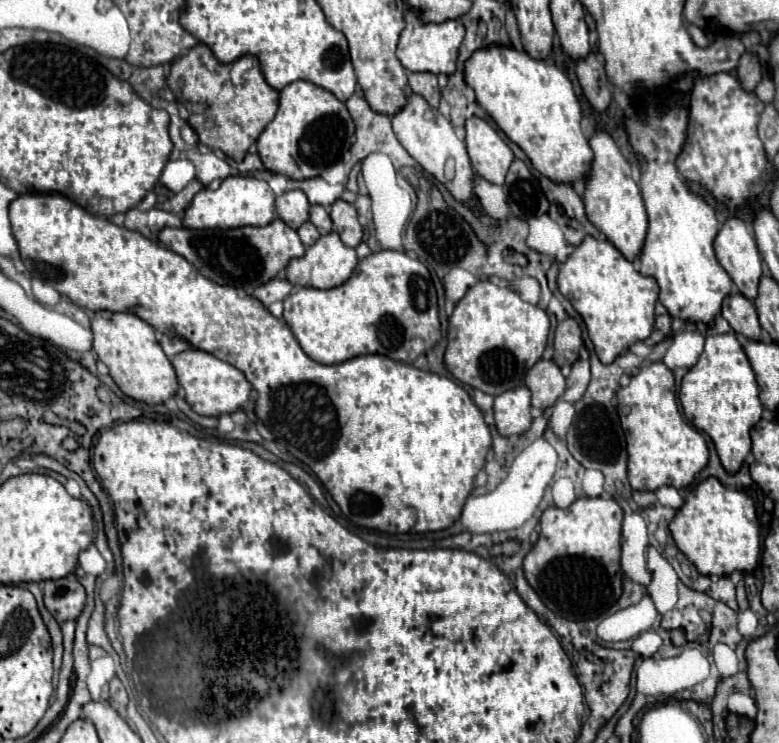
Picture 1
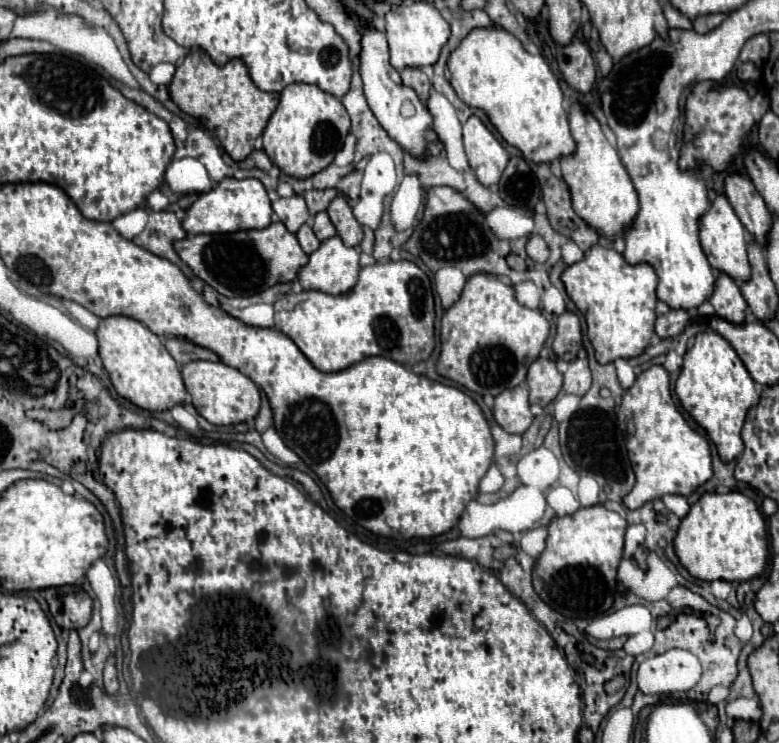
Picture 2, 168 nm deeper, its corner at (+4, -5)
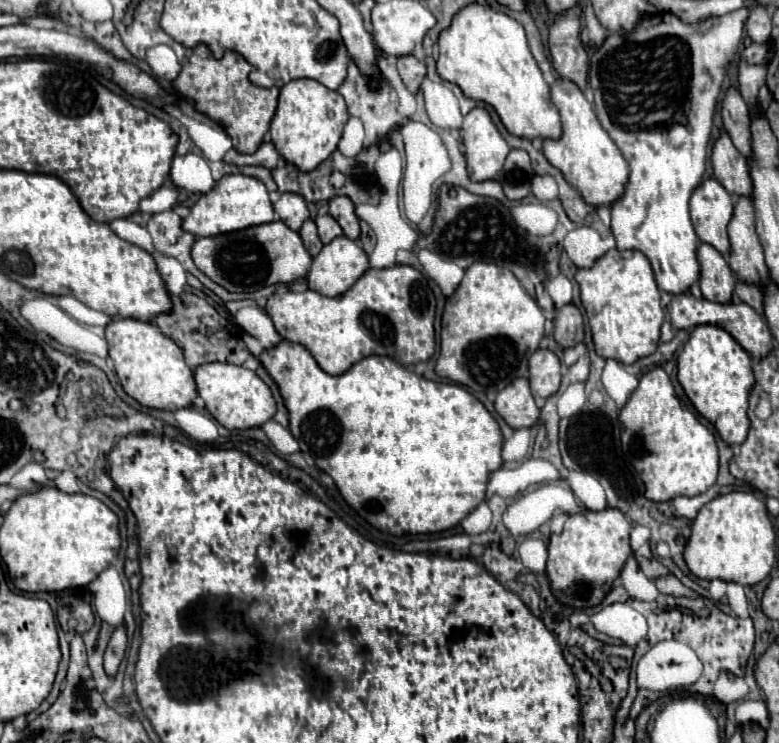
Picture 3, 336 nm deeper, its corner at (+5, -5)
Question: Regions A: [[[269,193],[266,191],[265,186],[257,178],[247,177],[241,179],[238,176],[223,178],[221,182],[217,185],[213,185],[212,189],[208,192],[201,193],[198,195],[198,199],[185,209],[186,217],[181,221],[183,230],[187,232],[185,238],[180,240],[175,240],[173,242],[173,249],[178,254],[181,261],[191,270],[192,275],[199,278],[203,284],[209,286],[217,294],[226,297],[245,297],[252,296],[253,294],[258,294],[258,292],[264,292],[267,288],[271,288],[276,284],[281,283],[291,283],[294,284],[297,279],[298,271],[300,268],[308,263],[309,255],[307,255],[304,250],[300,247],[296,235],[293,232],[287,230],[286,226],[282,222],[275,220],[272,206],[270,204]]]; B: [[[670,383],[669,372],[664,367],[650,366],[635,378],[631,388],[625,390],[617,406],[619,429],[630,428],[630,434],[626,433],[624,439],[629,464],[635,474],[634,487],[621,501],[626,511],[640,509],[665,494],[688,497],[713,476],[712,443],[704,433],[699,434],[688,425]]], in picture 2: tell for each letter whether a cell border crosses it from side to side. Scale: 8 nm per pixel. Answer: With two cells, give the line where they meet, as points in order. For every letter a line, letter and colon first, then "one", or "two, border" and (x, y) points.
A: two, border (274, 218), (268, 225), (261, 228), (187, 235)
B: one

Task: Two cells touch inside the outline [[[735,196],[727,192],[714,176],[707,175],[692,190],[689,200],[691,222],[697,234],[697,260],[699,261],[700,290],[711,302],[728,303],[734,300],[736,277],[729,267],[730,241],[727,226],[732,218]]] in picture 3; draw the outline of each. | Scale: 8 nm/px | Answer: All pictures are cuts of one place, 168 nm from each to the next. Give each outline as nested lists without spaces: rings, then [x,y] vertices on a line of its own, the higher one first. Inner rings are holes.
[[[707,175],[692,190],[689,200],[691,222],[697,239],[730,255],[727,226],[732,218],[735,196],[727,192],[714,176]]]
[[[697,243],[700,290],[711,302],[728,303],[734,300],[736,277],[729,267],[727,256],[707,244]]]

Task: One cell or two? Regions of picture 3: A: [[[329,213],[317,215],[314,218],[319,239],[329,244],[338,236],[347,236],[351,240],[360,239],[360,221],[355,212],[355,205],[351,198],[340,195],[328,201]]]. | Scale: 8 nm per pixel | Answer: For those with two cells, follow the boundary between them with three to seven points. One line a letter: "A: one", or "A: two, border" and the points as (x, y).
A: two, border (328, 214), (340, 226), (343, 235)

